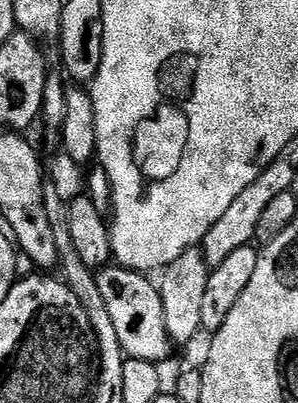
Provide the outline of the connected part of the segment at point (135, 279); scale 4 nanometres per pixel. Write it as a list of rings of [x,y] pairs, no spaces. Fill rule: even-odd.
[[[110,264],[96,271],[99,292],[107,304],[107,312],[115,324],[115,333],[126,355],[139,360],[165,364],[169,353],[175,349],[173,337],[167,332],[167,320],[163,320],[163,300],[160,289],[152,277],[135,270]]]

